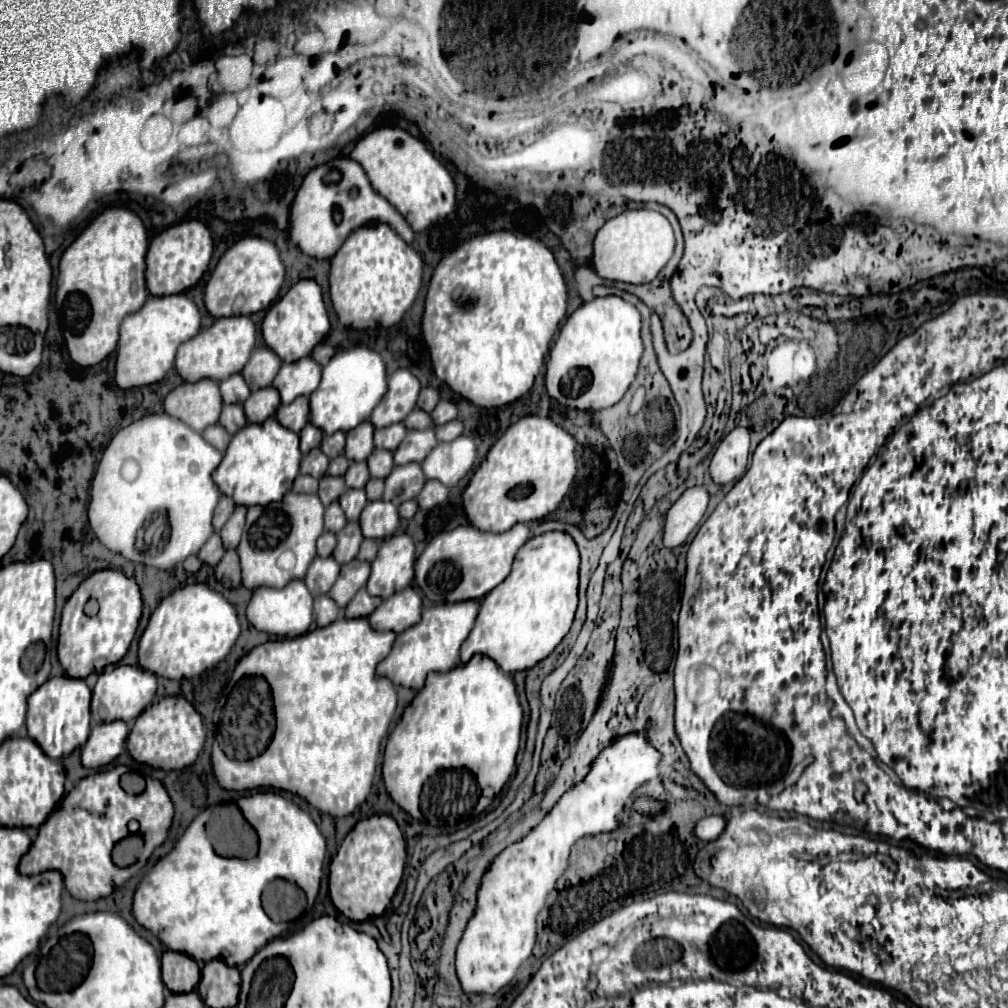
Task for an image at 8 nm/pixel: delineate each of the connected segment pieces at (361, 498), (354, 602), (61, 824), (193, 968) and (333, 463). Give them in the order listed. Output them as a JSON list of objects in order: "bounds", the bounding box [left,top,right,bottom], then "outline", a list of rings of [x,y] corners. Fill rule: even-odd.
[{"bounds":[340,490,366,520],"outline":[[[348,490],[340,496],[340,506],[348,520],[358,520],[360,512],[366,506],[366,492],[364,490]]]},{"bounds":[344,588,380,618],"outline":[[[360,588],[356,592],[356,596],[350,600],[350,604],[344,610],[346,618],[366,618],[368,614],[372,614],[372,610],[380,604],[380,598],[374,598],[366,592],[366,588]]]},{"bounds":[20,765,174,900],"outline":[[[120,765],[82,778],[40,826],[34,844],[20,862],[20,872],[30,876],[40,874],[42,870],[58,870],[64,876],[66,890],[78,900],[98,900],[110,896],[137,874],[148,862],[152,850],[166,840],[174,808],[164,786],[150,776],[145,777],[146,788],[142,794],[126,794],[120,788],[120,777],[126,772],[127,767]],[[132,818],[140,822],[140,834],[144,836],[143,858],[130,867],[117,867],[112,862],[112,848],[118,840],[130,834],[128,822]]]},{"bounds":[162,950,200,992],"outline":[[[166,950],[162,954],[162,980],[172,992],[192,992],[200,980],[200,968],[190,956]]]},{"bounds":[328,456,350,476],"outline":[[[336,456],[336,458],[330,460],[328,474],[330,474],[330,476],[344,476],[346,470],[348,470],[348,466],[350,466],[350,462],[348,462],[346,456]]]}]

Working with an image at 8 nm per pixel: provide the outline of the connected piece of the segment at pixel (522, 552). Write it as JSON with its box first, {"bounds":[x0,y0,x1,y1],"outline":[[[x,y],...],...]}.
{"bounds":[462,532,578,674],"outline":[[[544,532],[540,536],[530,538],[518,550],[508,578],[500,586],[496,586],[496,590],[482,598],[476,624],[462,644],[462,662],[468,662],[472,654],[484,654],[492,658],[504,672],[512,674],[518,670],[528,670],[536,662],[540,662],[540,658],[546,658],[572,626],[574,612],[578,606],[578,564],[578,548],[568,532]]]}

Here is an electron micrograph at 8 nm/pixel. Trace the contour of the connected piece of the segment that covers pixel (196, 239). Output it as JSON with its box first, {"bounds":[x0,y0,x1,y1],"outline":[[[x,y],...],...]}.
{"bounds":[146,220,214,296],"outline":[[[188,220],[174,224],[160,232],[148,248],[146,256],[146,286],[150,294],[154,296],[164,296],[164,294],[180,294],[188,288],[192,288],[202,274],[208,268],[208,262],[212,258],[214,250],[214,240],[206,224],[198,220]]]}

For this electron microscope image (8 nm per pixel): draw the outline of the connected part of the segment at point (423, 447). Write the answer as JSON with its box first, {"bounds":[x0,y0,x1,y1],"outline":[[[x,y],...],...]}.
{"bounds":[394,430,438,464],"outline":[[[410,430],[394,452],[394,464],[422,462],[436,444],[438,440],[434,436],[434,430]]]}

